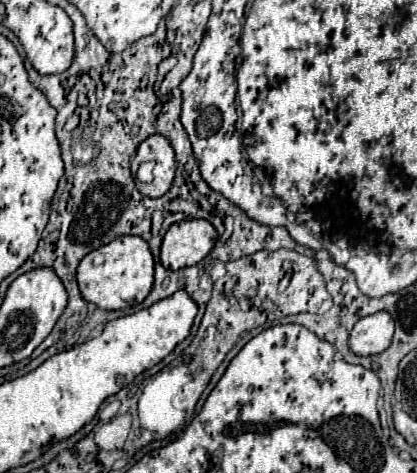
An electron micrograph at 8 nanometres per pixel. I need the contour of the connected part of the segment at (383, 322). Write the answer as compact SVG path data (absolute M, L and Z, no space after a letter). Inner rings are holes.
M377 311L373 315L361 317L351 335L349 347L355 355L377 355L391 345L395 321L387 311Z

